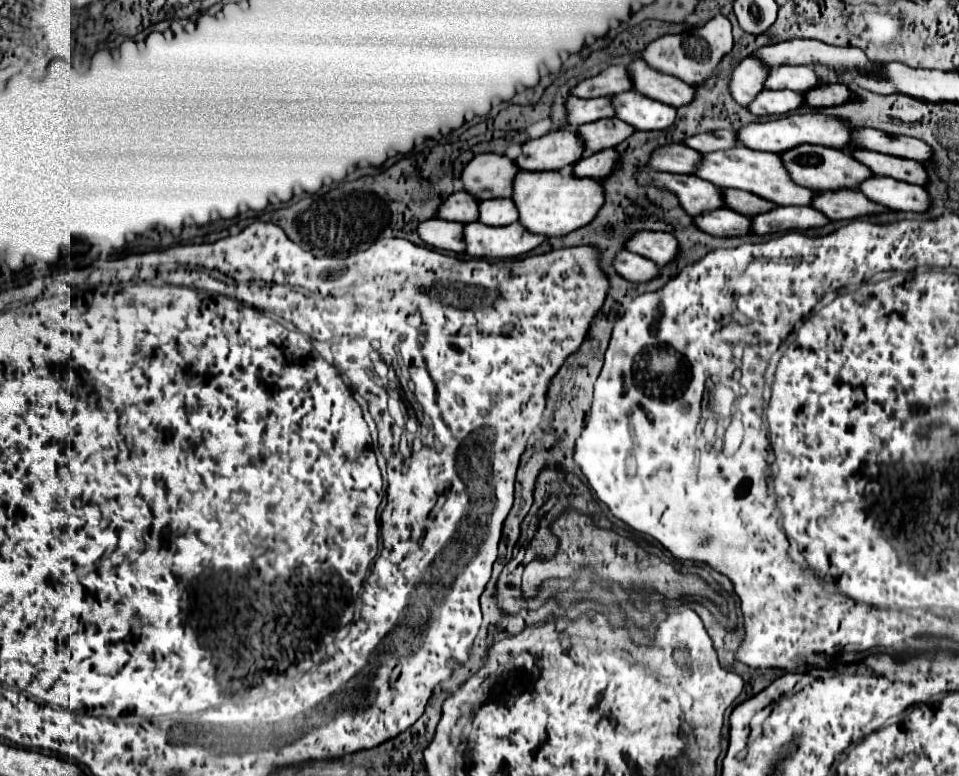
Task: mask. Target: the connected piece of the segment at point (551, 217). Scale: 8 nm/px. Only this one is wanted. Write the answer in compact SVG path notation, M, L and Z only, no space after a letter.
M571 168L559 172L527 172L521 170L513 182L513 200L519 210L519 222L533 232L551 236L565 236L571 230L577 230L597 216L605 204L605 188L599 180L593 178L575 178Z

